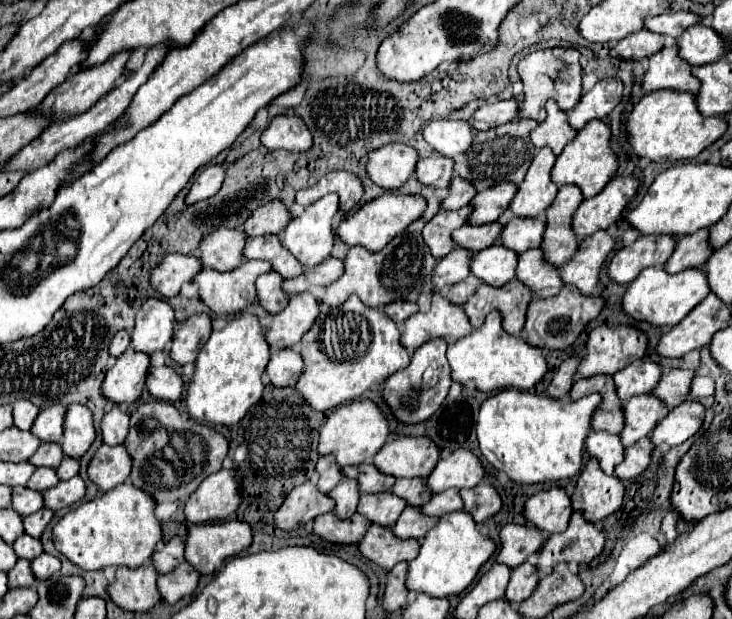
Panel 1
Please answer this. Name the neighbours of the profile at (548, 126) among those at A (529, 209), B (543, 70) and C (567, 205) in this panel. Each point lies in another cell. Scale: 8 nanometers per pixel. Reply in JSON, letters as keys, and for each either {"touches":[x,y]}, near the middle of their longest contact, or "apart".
{"A":{"touches":[548,147]},"B":{"touches":[546,108]},"C":"apart"}

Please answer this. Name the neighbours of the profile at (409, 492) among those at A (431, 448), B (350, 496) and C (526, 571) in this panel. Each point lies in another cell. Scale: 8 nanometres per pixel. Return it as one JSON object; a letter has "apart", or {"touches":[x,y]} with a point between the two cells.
{"A":{"touches":[411,478]},"B":"apart","C":"apart"}

